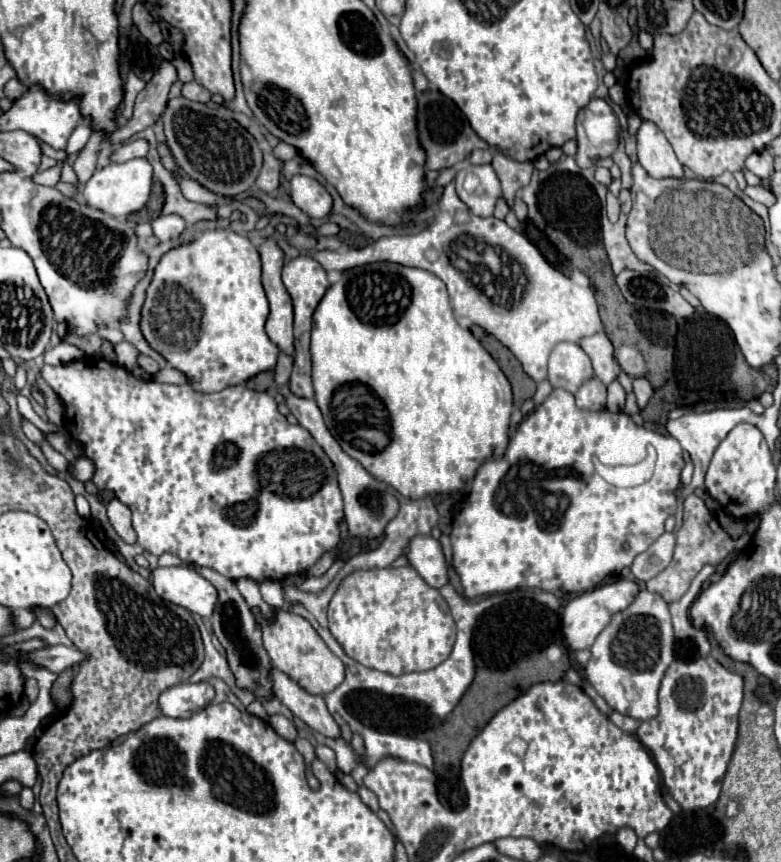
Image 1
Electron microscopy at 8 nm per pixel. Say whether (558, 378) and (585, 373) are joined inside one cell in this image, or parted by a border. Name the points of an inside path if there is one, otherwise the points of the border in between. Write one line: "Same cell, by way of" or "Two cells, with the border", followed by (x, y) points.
Same cell, by way of (571, 383)

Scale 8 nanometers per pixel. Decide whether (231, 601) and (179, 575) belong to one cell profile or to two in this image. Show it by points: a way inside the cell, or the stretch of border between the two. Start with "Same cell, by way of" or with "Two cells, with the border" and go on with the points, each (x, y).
Two cells, with the border (190, 565), (193, 569), (197, 570), (197, 573), (202, 578), (211, 582), (212, 586), (217, 590), (217, 602), (209, 619)

